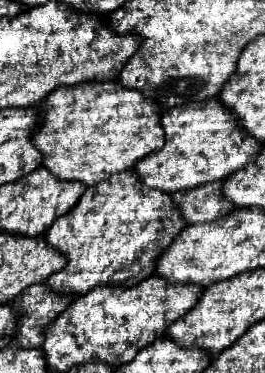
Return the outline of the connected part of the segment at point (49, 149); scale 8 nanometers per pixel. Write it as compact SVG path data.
M83 82L79 86L59 86L55 94L47 94L37 106L39 124L33 130L31 142L41 152L41 166L61 180L77 180L85 186L95 186L111 174L133 168L145 154L163 146L163 128L159 122L161 110L151 100L135 90L127 90L115 82Z

